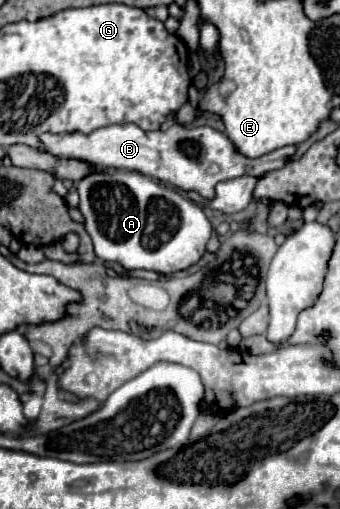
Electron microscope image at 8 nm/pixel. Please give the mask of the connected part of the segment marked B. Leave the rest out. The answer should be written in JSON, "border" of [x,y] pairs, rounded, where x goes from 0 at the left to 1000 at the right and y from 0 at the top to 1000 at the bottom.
{"border":[[[329,244],[288,251],[265,263],[206,259],[206,263],[153,263],[129,259],[112,267],[124,295],[153,303],[159,310],[188,314],[235,314],[265,322],[271,330],[341,330],[341,334],[382,334],[418,338],[459,354],[494,358],[541,377],[582,377],[606,389],[629,385],[629,365],[647,354],[682,354],[718,342],[735,346],[776,346],[782,338],[829,330],[871,299],[871,287],[818,291],[759,314],[724,314],[724,306],[700,306],[688,287],[665,267],[618,248],[547,251],[535,244],[512,244],[494,255],[418,255],[400,244]]]}

